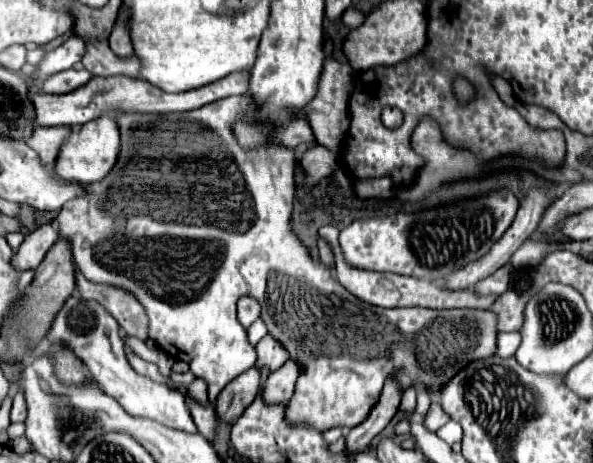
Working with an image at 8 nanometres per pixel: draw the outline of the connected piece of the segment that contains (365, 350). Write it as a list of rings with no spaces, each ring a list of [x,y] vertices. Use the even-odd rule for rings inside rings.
[[[230,96],[230,98],[222,98],[216,100],[212,104],[206,104],[198,110],[190,110],[190,112],[178,112],[178,114],[118,114],[116,122],[120,126],[122,132],[122,146],[120,146],[120,158],[118,164],[112,168],[110,176],[106,176],[104,180],[100,180],[98,184],[90,184],[88,186],[88,194],[76,200],[70,200],[70,204],[64,204],[64,208],[58,212],[58,216],[54,218],[54,224],[58,224],[58,232],[62,238],[68,238],[72,244],[72,254],[74,254],[74,262],[78,266],[78,270],[94,284],[110,284],[110,286],[118,286],[124,292],[130,292],[132,296],[136,296],[136,300],[144,306],[146,316],[148,316],[148,326],[150,326],[150,336],[160,350],[164,350],[168,356],[172,356],[174,360],[186,360],[190,364],[190,370],[194,372],[194,376],[204,378],[208,382],[208,396],[210,396],[210,404],[216,404],[218,394],[222,392],[222,388],[234,380],[238,374],[242,374],[244,370],[252,368],[256,364],[256,350],[254,346],[248,344],[248,336],[242,324],[238,324],[236,318],[236,302],[240,296],[252,296],[262,304],[262,318],[268,326],[268,332],[280,340],[286,350],[290,352],[290,358],[296,360],[302,368],[302,374],[296,382],[296,390],[294,396],[288,402],[286,408],[286,418],[292,424],[310,424],[316,430],[324,432],[328,428],[334,426],[348,426],[354,428],[358,426],[370,412],[370,408],[378,402],[384,380],[388,378],[388,374],[396,372],[398,368],[398,376],[402,376],[402,390],[406,390],[412,384],[422,382],[430,392],[438,392],[456,372],[460,372],[470,360],[476,358],[486,358],[494,354],[494,340],[496,340],[496,318],[492,312],[470,312],[470,310],[428,310],[428,308],[378,308],[378,306],[370,306],[362,300],[358,300],[356,296],[352,296],[350,292],[346,292],[346,288],[342,288],[342,284],[338,284],[338,280],[334,280],[332,268],[322,264],[320,260],[314,260],[310,250],[306,248],[306,244],[294,234],[292,230],[292,210],[294,210],[294,150],[288,148],[280,148],[280,146],[268,146],[268,148],[260,148],[260,150],[242,150],[238,146],[238,142],[232,136],[232,124],[234,120],[238,120],[240,116],[244,116],[248,112],[248,108],[252,106],[250,98],[244,96]]]

